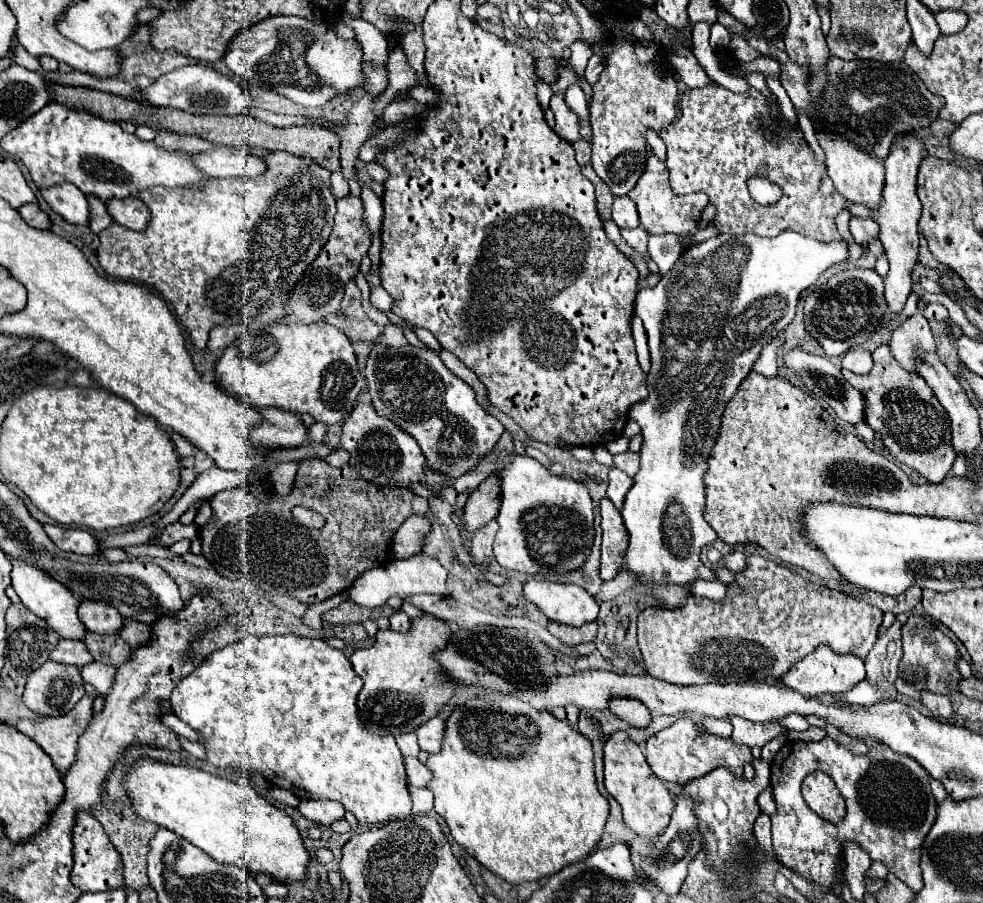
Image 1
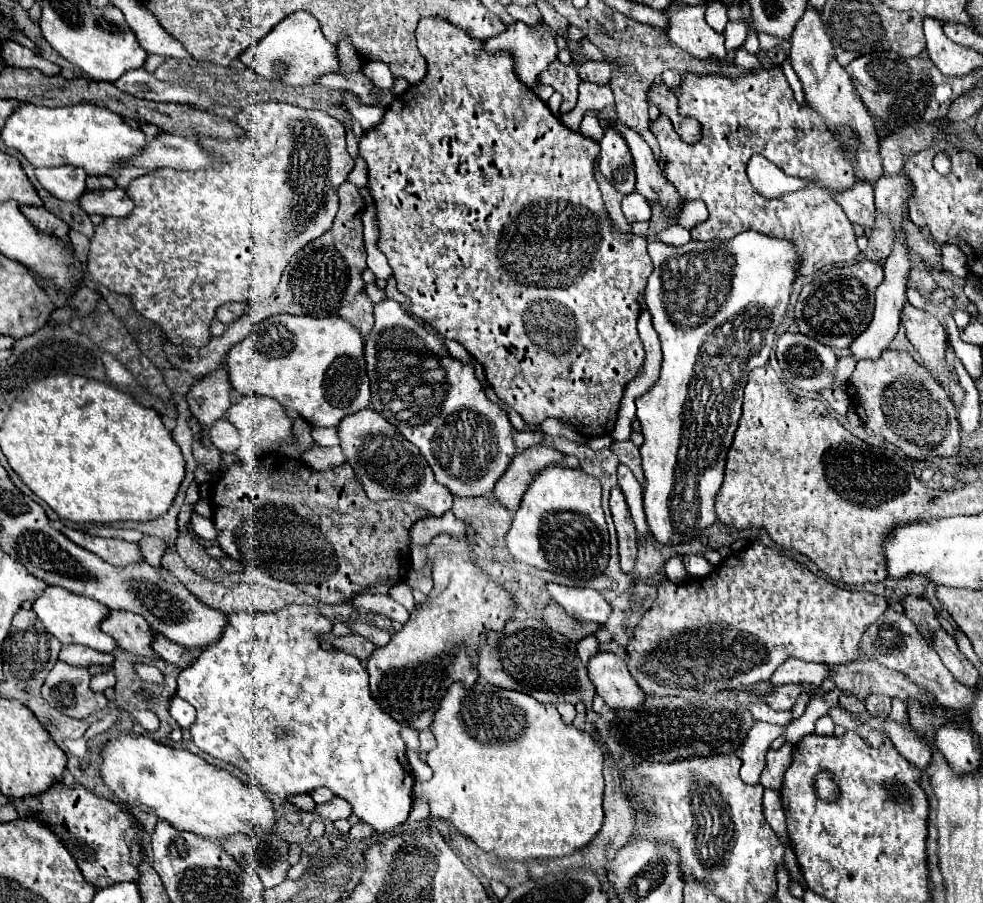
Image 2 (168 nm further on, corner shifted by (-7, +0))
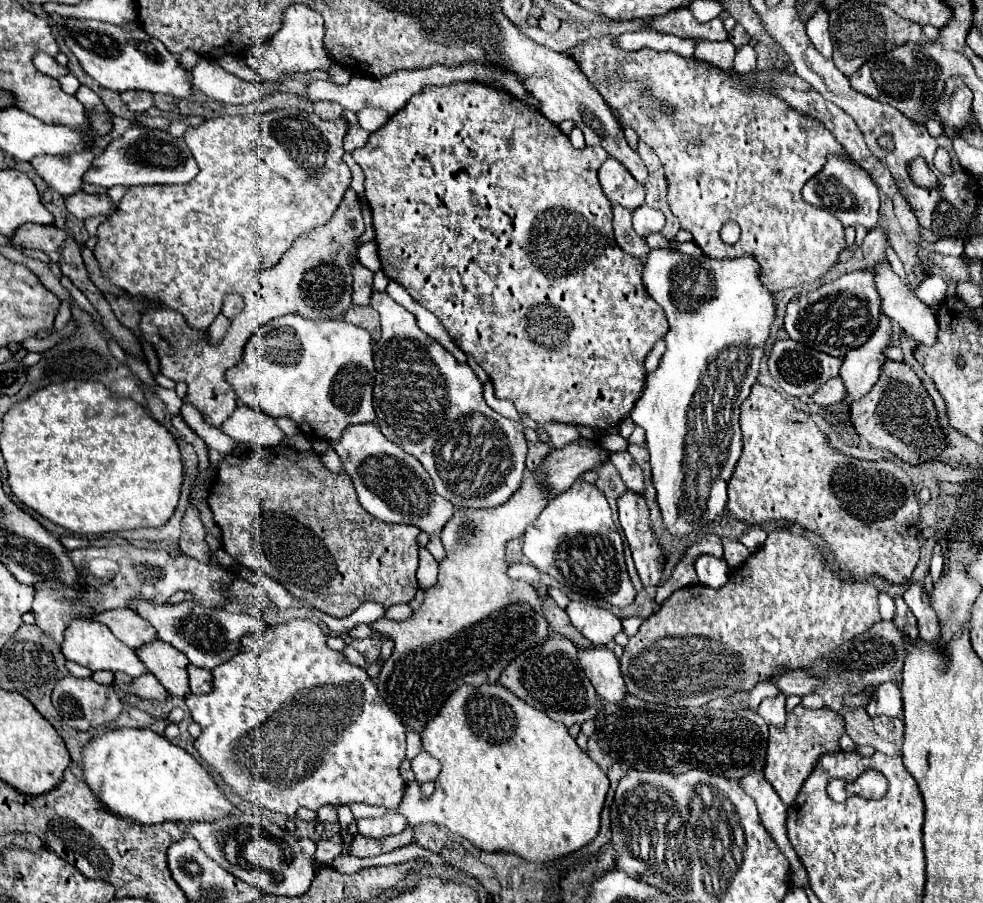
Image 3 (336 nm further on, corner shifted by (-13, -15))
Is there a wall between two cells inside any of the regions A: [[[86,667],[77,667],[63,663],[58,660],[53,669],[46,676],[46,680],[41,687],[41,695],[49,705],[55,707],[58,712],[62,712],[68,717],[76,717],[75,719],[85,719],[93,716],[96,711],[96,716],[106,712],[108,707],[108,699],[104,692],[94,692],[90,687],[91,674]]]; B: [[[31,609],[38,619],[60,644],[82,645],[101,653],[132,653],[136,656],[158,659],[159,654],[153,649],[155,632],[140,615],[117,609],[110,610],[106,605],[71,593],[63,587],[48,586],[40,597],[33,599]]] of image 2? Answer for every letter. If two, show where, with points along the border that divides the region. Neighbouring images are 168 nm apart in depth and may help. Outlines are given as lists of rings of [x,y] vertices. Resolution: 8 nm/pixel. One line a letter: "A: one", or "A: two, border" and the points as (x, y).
A: one
B: two, border (110, 610), (100, 624), (100, 627), (114, 639), (120, 650)

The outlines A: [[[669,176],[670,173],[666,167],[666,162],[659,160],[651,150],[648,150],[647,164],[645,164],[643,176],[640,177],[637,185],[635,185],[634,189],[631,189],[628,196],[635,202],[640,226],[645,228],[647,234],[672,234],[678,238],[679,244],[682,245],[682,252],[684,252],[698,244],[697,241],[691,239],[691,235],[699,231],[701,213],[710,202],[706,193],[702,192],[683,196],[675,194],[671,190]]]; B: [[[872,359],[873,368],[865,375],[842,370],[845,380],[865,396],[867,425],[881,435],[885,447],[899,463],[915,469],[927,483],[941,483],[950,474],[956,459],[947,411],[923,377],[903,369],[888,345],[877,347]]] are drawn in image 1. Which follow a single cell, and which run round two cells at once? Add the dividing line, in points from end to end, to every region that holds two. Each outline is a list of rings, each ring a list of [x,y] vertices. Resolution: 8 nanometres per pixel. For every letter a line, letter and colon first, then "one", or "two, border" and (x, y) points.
A: one
B: one

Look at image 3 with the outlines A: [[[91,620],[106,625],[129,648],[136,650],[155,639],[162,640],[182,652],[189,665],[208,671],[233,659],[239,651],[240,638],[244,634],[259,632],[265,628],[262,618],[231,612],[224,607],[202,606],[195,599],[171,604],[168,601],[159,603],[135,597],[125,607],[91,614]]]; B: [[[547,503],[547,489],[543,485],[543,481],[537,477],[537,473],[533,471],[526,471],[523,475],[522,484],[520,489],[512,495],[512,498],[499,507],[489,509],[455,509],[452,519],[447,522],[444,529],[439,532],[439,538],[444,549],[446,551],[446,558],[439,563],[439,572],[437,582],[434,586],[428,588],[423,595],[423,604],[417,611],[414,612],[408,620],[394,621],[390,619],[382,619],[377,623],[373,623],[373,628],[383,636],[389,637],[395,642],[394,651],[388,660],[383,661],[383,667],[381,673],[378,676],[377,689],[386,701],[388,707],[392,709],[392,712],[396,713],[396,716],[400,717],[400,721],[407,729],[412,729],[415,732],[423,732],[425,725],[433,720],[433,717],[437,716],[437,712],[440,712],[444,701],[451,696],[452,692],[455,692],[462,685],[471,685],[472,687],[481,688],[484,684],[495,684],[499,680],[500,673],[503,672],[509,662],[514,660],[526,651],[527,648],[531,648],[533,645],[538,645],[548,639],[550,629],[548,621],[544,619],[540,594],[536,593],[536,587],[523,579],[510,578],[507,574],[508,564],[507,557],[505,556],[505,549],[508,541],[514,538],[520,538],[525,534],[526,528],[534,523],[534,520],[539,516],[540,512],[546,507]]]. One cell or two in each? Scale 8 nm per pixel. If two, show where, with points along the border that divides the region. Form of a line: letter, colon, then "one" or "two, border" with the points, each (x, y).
A: two, border (126, 607), (131, 608), (145, 619), (154, 629), (157, 638)
B: one

